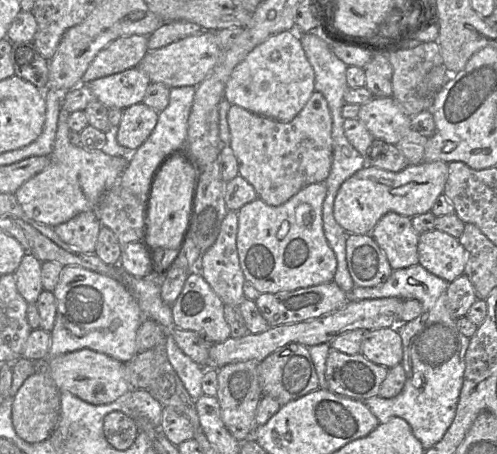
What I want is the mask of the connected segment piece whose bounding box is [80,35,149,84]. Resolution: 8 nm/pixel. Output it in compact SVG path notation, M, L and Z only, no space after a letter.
M148 36L119 37L103 48L84 73L80 84L137 67L147 54Z

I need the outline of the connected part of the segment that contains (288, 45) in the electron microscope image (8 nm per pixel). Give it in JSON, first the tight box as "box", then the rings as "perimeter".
{"box":[224,30,314,122],"perimeter":[[[296,30],[283,31],[257,45],[232,71],[224,98],[260,116],[290,122],[302,110],[314,89],[314,70]]]}

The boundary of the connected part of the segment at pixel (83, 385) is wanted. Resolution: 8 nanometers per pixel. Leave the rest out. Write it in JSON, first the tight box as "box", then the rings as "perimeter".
{"box":[47,349,132,405],"perimeter":[[[81,349],[47,359],[49,375],[59,390],[66,390],[92,405],[116,401],[132,390],[125,378],[124,363],[104,353]]]}

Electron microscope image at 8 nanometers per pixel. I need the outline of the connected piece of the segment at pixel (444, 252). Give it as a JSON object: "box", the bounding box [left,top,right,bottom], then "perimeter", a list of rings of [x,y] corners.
{"box":[418,229,466,283],"perimeter":[[[432,229],[419,235],[418,260],[426,270],[450,283],[464,274],[466,251],[455,237]]]}

